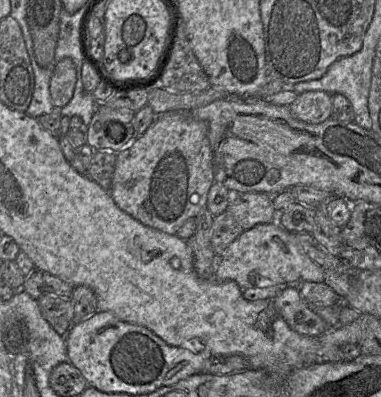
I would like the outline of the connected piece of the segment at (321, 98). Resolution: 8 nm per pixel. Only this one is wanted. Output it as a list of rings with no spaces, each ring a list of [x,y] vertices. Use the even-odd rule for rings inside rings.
[[[322,90],[306,91],[297,95],[288,107],[296,119],[318,124],[331,117],[332,94]]]

